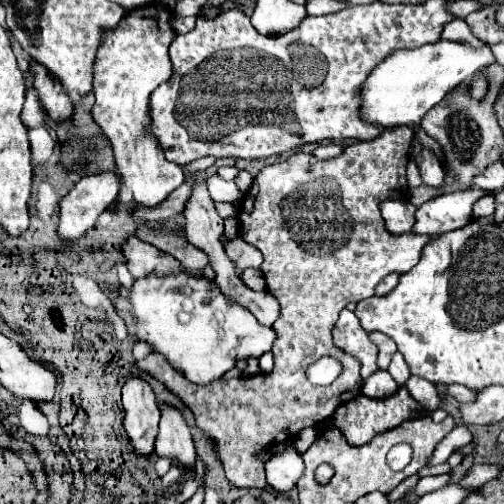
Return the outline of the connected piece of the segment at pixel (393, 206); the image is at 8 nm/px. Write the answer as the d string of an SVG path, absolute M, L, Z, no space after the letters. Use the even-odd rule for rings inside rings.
M383 200L379 202L381 216L385 218L385 226L393 234L409 232L415 224L415 206L409 200Z

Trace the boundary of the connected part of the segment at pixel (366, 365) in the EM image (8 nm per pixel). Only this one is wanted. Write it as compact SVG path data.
M343 308L341 316L333 328L333 344L353 356L355 360L359 360L361 364L361 378L367 378L367 374L373 374L377 370L375 366L375 346L371 344L367 332L359 326L357 316Z

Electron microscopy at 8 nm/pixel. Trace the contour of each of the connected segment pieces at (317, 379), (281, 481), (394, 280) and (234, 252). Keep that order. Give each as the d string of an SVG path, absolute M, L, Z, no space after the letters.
M321 358L307 370L307 378L313 384L331 384L341 374L341 364L333 358Z
M289 444L289 448L283 454L267 462L265 470L267 470L267 484L275 492L289 494L303 474L303 458L295 452L293 444Z
M394 272L386 276L375 289L375 296L384 296L388 292L390 292L399 281L399 278L402 273Z
M221 234L221 244L223 244L223 248L225 248L227 258L235 264L237 274L241 274L241 272L247 270L247 268L261 270L263 254L261 254L257 248L249 246L247 242L243 242L239 236L233 238L233 240L227 240L225 234Z

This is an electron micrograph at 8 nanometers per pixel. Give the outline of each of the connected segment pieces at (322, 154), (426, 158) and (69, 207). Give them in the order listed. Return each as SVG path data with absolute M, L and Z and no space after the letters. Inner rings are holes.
M339 144L317 146L315 152L313 152L313 156L315 156L317 160L331 160L331 158L335 158L335 156L339 156L339 154L341 154L341 146L339 146Z
M425 150L421 158L417 158L417 166L421 170L423 176L423 184L425 186L441 186L443 184L443 168L441 162L437 160L437 156L431 150Z
M111 172L85 176L81 178L73 190L61 200L59 228L57 234L61 240L75 242L79 240L109 208L109 204L117 198L119 184Z

